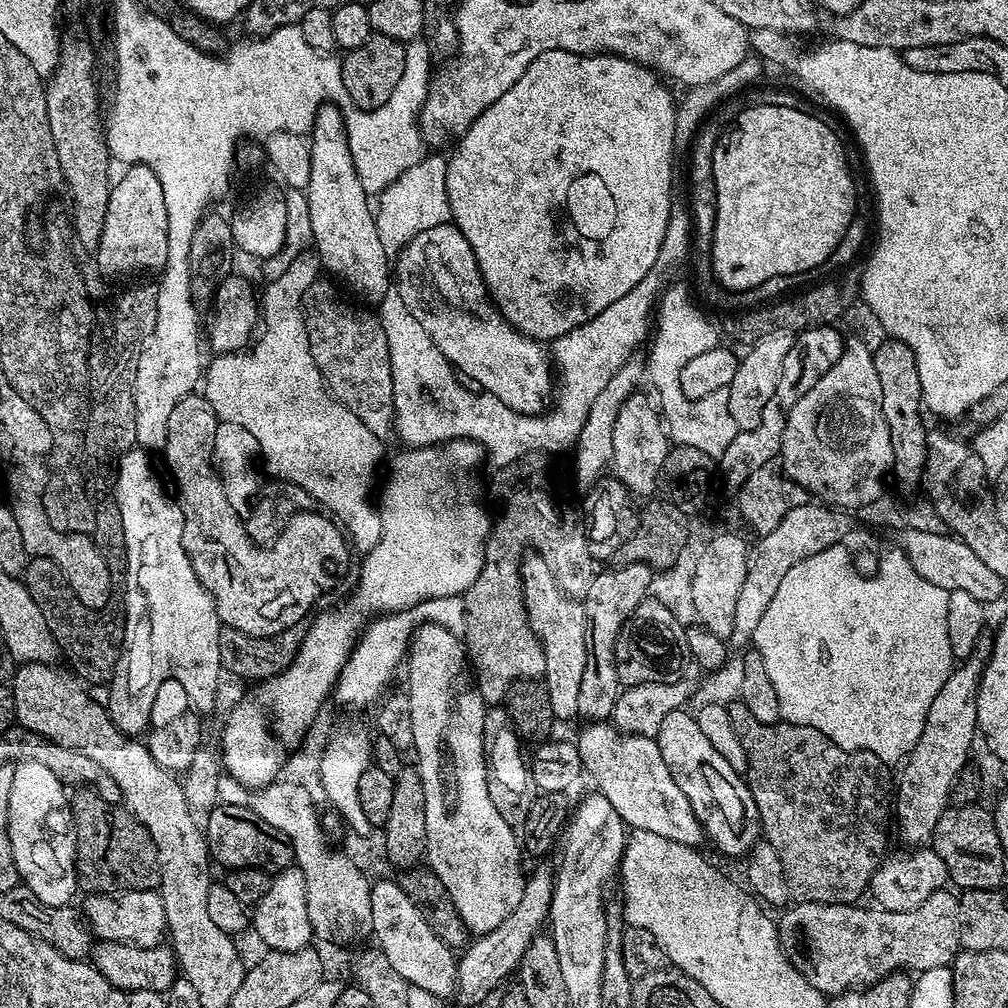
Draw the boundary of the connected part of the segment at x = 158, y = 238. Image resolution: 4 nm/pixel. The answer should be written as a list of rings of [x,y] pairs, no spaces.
[[[133,164],[123,169],[124,177],[111,185],[106,222],[100,245],[94,259],[96,268],[104,276],[132,276],[135,272],[159,273],[166,262],[166,194],[162,194],[162,182],[150,166]]]

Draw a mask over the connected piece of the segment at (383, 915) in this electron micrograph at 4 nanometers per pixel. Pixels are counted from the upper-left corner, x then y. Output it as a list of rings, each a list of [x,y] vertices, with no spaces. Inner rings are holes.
[[[376,880],[372,885],[372,931],[379,951],[390,958],[390,964],[413,988],[430,990],[435,996],[451,997],[456,992],[455,951],[422,918],[422,910],[406,898],[406,890],[395,880]],[[453,952],[453,953],[452,953]]]

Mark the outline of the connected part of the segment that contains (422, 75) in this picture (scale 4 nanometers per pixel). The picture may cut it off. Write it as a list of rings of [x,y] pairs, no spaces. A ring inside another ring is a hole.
[[[424,38],[411,41],[402,82],[394,86],[394,94],[390,94],[390,102],[386,102],[386,106],[369,112],[352,106],[349,107],[350,110],[347,109],[344,117],[350,154],[353,155],[358,178],[369,194],[385,192],[398,177],[406,174],[406,170],[410,170],[422,159],[425,151],[424,139],[420,137],[420,111],[434,75],[434,67],[428,61],[433,45],[428,45],[426,41]]]

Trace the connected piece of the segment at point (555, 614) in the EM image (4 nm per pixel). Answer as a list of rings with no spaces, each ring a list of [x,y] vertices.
[[[528,554],[521,559],[520,579],[524,586],[524,609],[528,614],[528,623],[544,644],[546,670],[543,679],[550,694],[550,706],[554,706],[557,718],[575,717],[578,689],[582,686],[582,670],[586,670],[588,645],[588,623],[584,617],[583,603],[564,593],[550,566],[546,566],[541,556]]]

